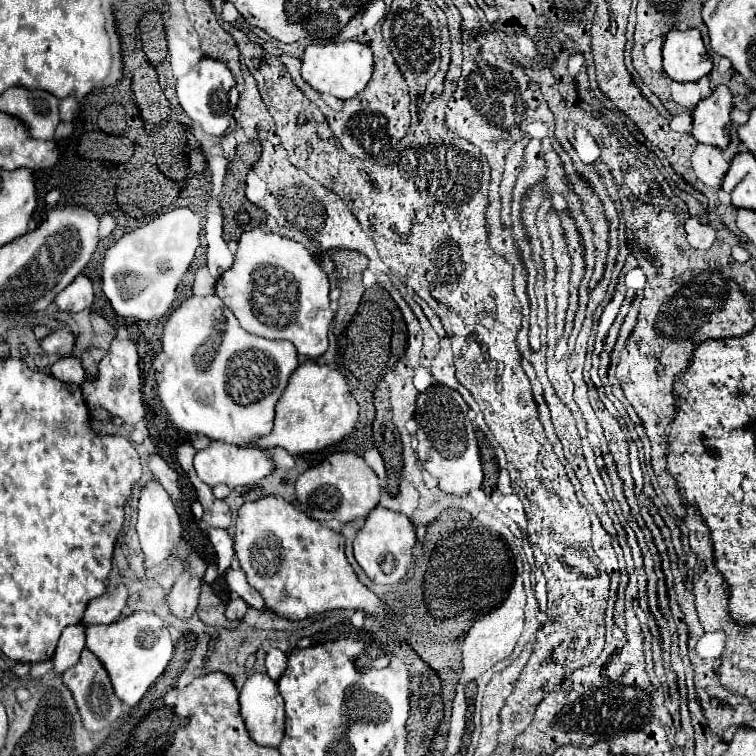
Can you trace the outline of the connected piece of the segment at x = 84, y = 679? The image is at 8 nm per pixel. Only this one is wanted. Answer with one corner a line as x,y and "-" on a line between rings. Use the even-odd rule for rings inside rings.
87,648
81,652
81,660
63,674
63,682
73,692
77,708
79,708
79,714
81,714
81,720
83,720
83,726
89,732
97,732
97,730
109,726
111,722
115,722
121,716
123,704
113,692
113,686
109,682
109,674
105,672
101,660
95,654
91,654

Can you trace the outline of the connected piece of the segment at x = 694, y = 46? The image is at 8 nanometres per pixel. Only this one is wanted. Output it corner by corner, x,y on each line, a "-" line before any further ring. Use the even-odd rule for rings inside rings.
669,30
663,44
663,70
671,80
695,82
713,66
699,30

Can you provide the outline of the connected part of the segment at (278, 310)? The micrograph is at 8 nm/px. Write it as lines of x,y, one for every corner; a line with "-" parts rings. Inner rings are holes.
259,228
243,232
239,238
239,250
235,254
235,262
229,270
225,270
219,276
215,294
235,314
235,318
247,332
271,340
279,338
289,340
293,342
299,354
305,354
311,360
325,354
327,332
333,320
333,312
329,308
329,280
303,244
283,238
279,234
263,234

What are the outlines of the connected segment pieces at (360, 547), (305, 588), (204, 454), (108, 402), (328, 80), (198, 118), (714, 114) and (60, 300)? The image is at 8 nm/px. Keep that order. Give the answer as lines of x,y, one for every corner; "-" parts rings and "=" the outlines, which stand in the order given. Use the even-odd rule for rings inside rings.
377,506
365,520
365,526
353,540
355,560
363,570
403,570
411,562
411,550
415,546
415,528
411,520
399,512
=
263,496
257,500
249,500
239,508
237,524
235,524
235,556
241,562
243,572
247,574
247,582
261,594
267,610
275,612
287,620
303,620
307,616
335,610
335,608
353,608
363,610
367,614
383,616
383,602
367,590
355,576
343,552
345,536
333,532
317,520
311,520
293,504
285,502
279,496
=
213,442
209,448
201,450
195,456
195,470
197,470
197,476
211,488
217,484
227,484
229,488
235,488
235,486
249,486
249,484
259,482
263,476
273,472
273,466
265,450
257,450
251,446
231,446
223,442
=
113,338
107,356
99,362
99,372
93,382
81,386
89,408
103,408
113,416
119,416
125,424
137,424
145,415
141,391
141,373
137,348
130,339
=
345,40
345,42
331,42
331,44
311,44
305,48
301,76
307,84
311,84
317,92
331,94
335,98
347,100
357,96
371,78
373,72
373,56
371,48
361,42
=
201,58
201,62
183,78
177,80
177,92
181,92
181,106
185,112
207,132
213,136
223,136
231,126
233,112
239,102
239,92
235,88
235,78
231,70
213,58
=
717,86
711,92
711,96
703,98
691,112
693,138
701,144
725,148
729,144
729,132
725,130
731,128
731,118
729,118
731,108
733,108
733,102
731,102
729,88
=
77,276
63,292
57,294
55,304
63,312
81,312
93,304
93,284
87,276

